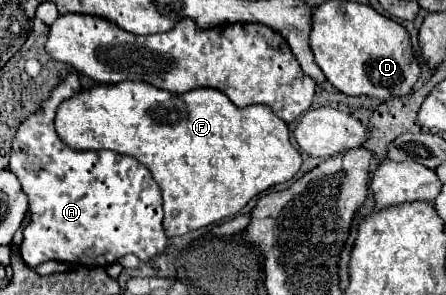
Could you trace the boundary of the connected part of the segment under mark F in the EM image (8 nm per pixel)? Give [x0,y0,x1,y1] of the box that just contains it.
[54,81,302,237]

